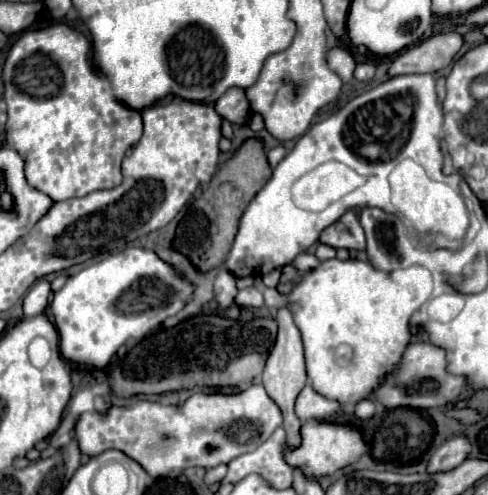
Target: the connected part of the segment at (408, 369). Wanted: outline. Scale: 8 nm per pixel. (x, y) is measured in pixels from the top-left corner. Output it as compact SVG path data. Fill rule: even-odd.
M418 341L412 343L404 359L400 363L398 373L388 377L380 389L376 391L376 399L386 409L398 409L398 407L412 407L412 409L434 409L444 407L446 403L452 403L458 399L458 395L468 387L466 377L456 377L446 371L446 353L438 345L432 345L430 341Z

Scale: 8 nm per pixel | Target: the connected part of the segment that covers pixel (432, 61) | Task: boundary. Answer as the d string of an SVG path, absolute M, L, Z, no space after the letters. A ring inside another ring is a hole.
M448 33L448 35L432 35L430 39L412 45L404 53L400 53L390 69L388 75L404 75L404 73L432 73L446 67L452 57L462 47L462 35Z

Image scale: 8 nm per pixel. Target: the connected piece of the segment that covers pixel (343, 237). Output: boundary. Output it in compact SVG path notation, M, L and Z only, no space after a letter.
M346 211L336 223L332 223L324 233L320 233L320 243L326 243L334 249L356 249L366 251L366 239L364 229L358 223L358 217L354 211Z

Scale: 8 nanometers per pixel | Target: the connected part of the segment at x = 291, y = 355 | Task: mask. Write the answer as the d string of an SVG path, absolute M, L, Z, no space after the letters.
M288 307L278 309L276 321L278 321L278 337L276 337L276 343L274 343L270 355L268 355L268 361L266 361L266 367L264 367L264 373L262 373L262 385L266 387L272 401L284 413L284 429L288 431L288 437L286 437L288 447L296 447L300 443L300 437L298 437L300 421L294 415L294 401L296 401L298 393L302 391L302 387L308 381L306 369L304 369L304 349L302 349L300 331L298 331L298 327L294 323L294 315L292 315L292 311Z

